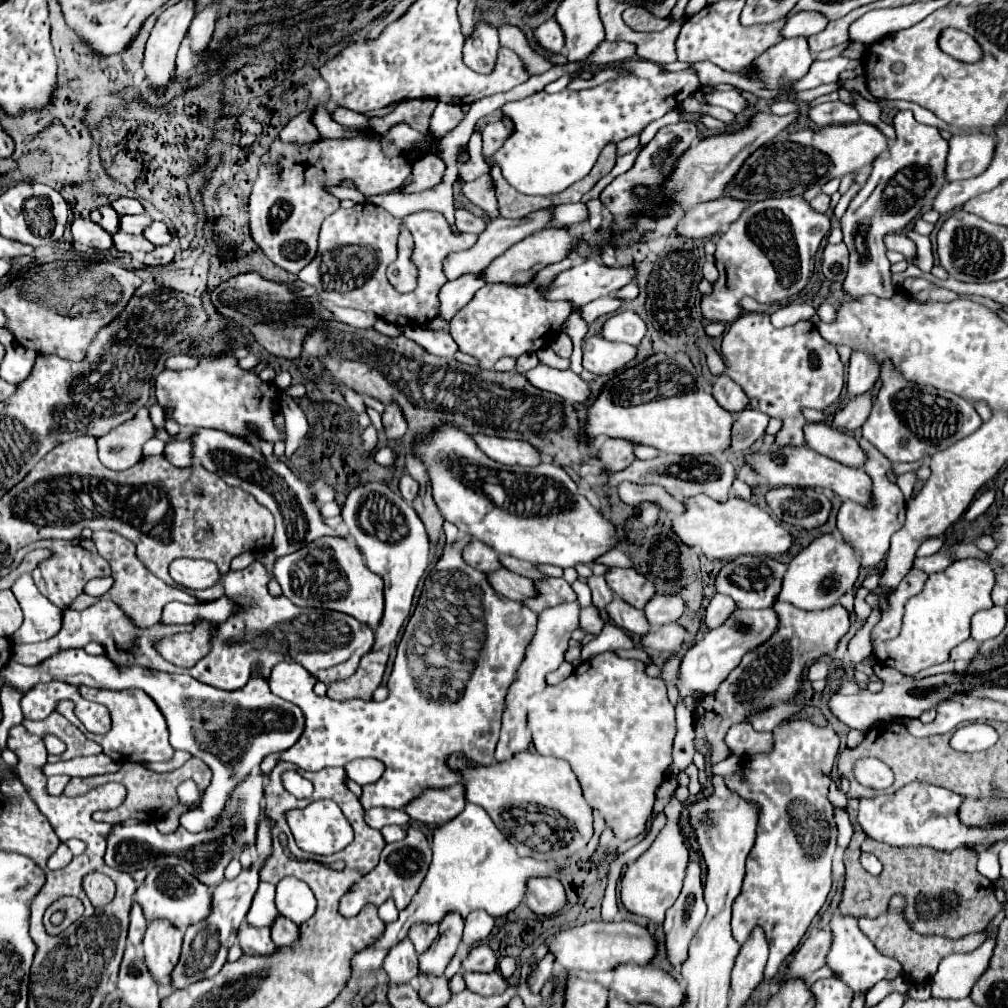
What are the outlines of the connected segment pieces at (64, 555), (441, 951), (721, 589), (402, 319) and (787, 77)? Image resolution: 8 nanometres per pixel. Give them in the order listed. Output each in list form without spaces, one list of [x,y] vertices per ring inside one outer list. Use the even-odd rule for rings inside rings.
[[[45,539],[45,541],[37,541],[33,543],[29,549],[37,549],[37,547],[47,547],[53,551],[53,557],[45,559],[43,563],[37,565],[37,569],[33,571],[33,581],[37,585],[37,589],[57,607],[69,607],[73,603],[73,599],[83,591],[85,583],[93,577],[107,577],[111,573],[109,563],[97,553],[95,543],[93,541],[81,541],[79,545],[75,545],[73,541],[59,541],[59,539]]]
[[[445,917],[443,925],[439,925],[439,937],[423,957],[419,957],[419,969],[425,973],[443,973],[455,955],[463,935],[463,921],[459,917]]]
[[[757,555],[737,557],[723,565],[723,569],[715,579],[715,587],[717,587],[717,593],[729,595],[741,609],[765,609],[765,607],[773,607],[779,595],[781,579],[785,571],[787,571],[787,565],[779,563],[773,557],[757,557]]]
[[[359,203],[351,209],[341,207],[323,221],[319,251],[313,261],[301,269],[299,279],[313,285],[323,301],[375,313],[379,319],[397,327],[421,327],[439,313],[437,293],[447,281],[443,273],[443,259],[451,251],[469,249],[475,241],[477,235],[453,235],[451,229],[447,229],[443,215],[435,211],[419,211],[397,219],[379,205]],[[401,227],[409,229],[415,244],[411,259],[418,267],[418,280],[417,289],[411,293],[395,291],[385,277],[385,269],[397,259],[397,237]]]
[[[805,37],[783,39],[781,43],[761,53],[757,59],[759,69],[763,69],[763,77],[757,79],[771,89],[783,91],[789,91],[787,85],[801,79],[813,63],[813,55]]]

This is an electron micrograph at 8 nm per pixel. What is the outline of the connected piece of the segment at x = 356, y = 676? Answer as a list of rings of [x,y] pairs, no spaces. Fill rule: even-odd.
[[[369,651],[361,657],[357,671],[343,681],[335,681],[327,687],[327,697],[331,699],[371,699],[371,693],[381,685],[383,673],[387,665],[387,651]]]

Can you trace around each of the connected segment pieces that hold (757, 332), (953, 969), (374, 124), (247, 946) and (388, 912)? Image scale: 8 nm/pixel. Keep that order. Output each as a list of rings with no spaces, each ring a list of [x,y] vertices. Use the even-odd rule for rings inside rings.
[[[743,313],[723,333],[721,355],[727,361],[727,375],[743,387],[747,397],[759,399],[763,413],[783,421],[781,431],[769,447],[771,455],[777,455],[783,447],[805,447],[803,427],[807,421],[803,409],[825,411],[837,401],[845,383],[837,349],[823,341],[811,321],[797,321],[795,325],[775,329],[767,313]]]
[[[987,925],[985,933],[987,933],[987,939],[979,949],[971,953],[963,953],[959,959],[955,959],[955,955],[949,955],[941,961],[939,971],[931,979],[933,997],[963,999],[971,993],[975,981],[985,973],[997,943],[997,935],[991,925]]]
[[[409,99],[399,103],[389,115],[381,117],[381,119],[369,119],[369,127],[375,129],[377,133],[385,133],[391,125],[405,121],[409,123],[413,129],[417,131],[427,131],[429,129],[429,119],[431,113],[435,109],[437,101],[435,99]]]
[[[243,923],[239,929],[239,943],[247,955],[271,955],[277,949],[273,939],[271,939],[269,927],[257,929],[257,927],[251,927],[247,923]]]
[[[385,901],[385,903],[379,907],[379,919],[381,919],[383,923],[395,921],[397,915],[399,915],[399,911],[395,909],[395,903],[393,903],[393,901]]]

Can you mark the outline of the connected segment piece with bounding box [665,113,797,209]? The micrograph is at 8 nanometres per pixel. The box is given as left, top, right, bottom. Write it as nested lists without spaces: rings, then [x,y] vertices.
[[[759,113],[759,115],[753,117],[751,125],[745,127],[743,131],[739,131],[739,133],[707,137],[707,139],[699,141],[697,149],[693,145],[681,157],[679,165],[675,167],[675,173],[671,175],[671,181],[665,183],[665,201],[675,201],[675,203],[681,205],[681,209],[687,209],[691,205],[697,205],[697,203],[721,197],[725,193],[725,187],[729,185],[729,181],[741,169],[743,161],[753,151],[757,151],[763,143],[773,139],[787,125],[791,125],[795,121],[795,117],[797,117],[795,113],[793,115],[785,115],[785,117],[777,117],[777,115],[771,115],[771,113]]]

